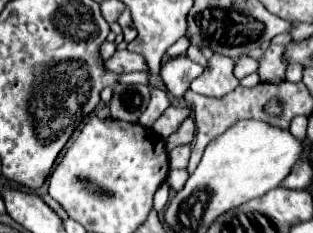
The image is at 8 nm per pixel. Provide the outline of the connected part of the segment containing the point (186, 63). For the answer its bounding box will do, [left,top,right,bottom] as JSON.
[160,56,204,98]

